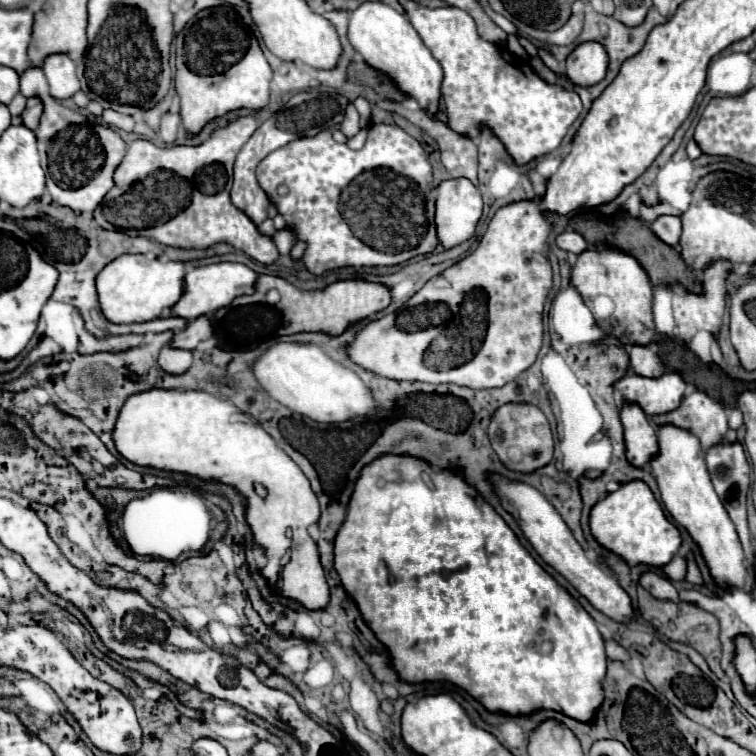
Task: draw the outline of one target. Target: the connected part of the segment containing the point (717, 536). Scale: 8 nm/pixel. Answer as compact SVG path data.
M658 425L658 453L650 459L652 475L658 481L660 495L664 501L664 507L670 511L670 515L680 523L694 543L700 545L702 555L710 567L712 577L718 585L736 585L744 587L746 583L746 567L744 567L744 551L738 539L738 533L734 529L734 523L730 521L722 501L718 499L714 485L710 481L702 447L698 445L698 437L686 429L678 429L676 425Z

